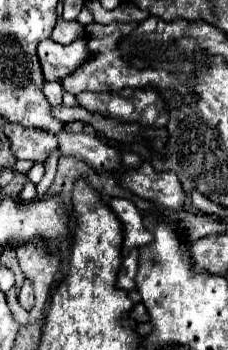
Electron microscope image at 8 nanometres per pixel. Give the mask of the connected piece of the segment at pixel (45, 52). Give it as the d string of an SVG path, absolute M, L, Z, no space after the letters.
M82 37L68 45L46 39L38 45L38 57L44 71L44 79L60 83L66 75L74 73L74 69L82 67L94 55L88 49L88 41Z

